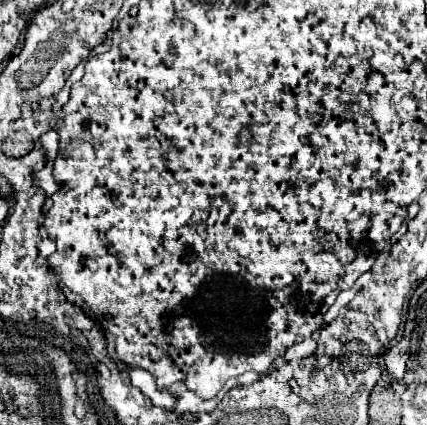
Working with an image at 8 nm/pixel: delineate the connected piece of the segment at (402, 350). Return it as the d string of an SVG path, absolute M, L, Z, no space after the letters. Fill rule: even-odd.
M407 336L395 346L395 348L389 348L385 354L385 364L387 364L387 372L393 380L401 380L403 374L405 374L405 366L407 366L407 360L409 360L409 342L407 342Z

